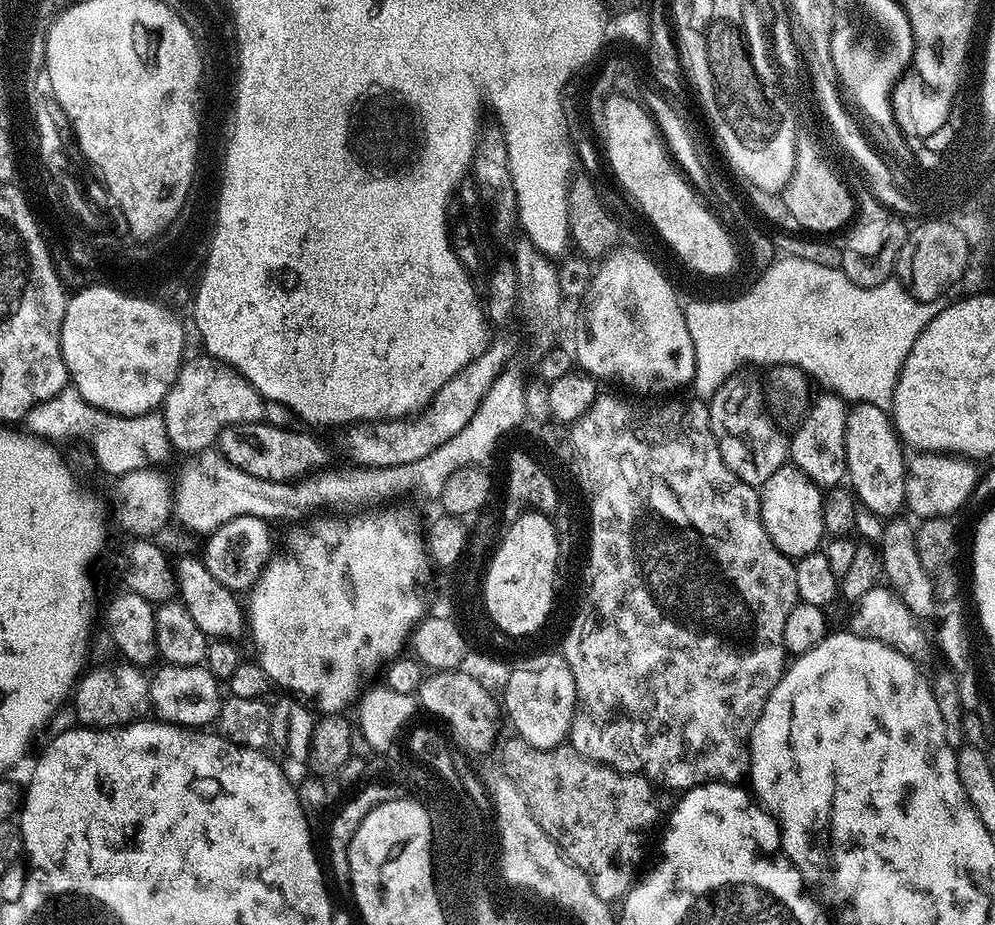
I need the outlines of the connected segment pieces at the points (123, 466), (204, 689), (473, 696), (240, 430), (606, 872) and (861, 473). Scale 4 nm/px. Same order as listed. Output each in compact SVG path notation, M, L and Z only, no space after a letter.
M94 411L88 412L88 416L92 416L92 420L84 424L84 432L88 432L88 436L96 436L96 446L90 450L91 455L100 463L101 470L109 472L112 478L149 465L159 465L159 460L170 452L166 422L159 411L141 416L96 416Z
M161 663L159 667L156 673L151 673L148 682L150 708L159 719L165 724L179 724L182 728L193 730L215 725L219 721L222 684L207 666L204 664L178 666Z
M433 671L420 681L418 689L418 704L430 715L437 716L448 723L450 731L456 735L460 744L465 744L472 752L484 752L492 743L495 745L496 731L502 724L502 708L497 697L489 692L469 675L460 671Z
M263 422L229 425L218 433L218 452L238 470L266 478L270 482L295 482L317 470L323 469L328 452L320 440L308 432L296 432L295 427L279 428Z
M512 734L509 737L504 745L499 745L500 760L504 763L501 764L502 770L526 798L538 826L546 830L548 837L562 849L573 865L586 872L598 898L616 902L627 896L629 888L637 883L636 867L644 860L644 847L656 824L657 789L652 781L643 774L635 776L619 772L617 768L599 764L597 760L588 760L568 742L559 744L557 748L535 748L521 736Z
M859 402L849 407L846 418L846 462L847 483L863 507L881 518L896 518L905 511L906 448L896 435L892 416L885 409Z

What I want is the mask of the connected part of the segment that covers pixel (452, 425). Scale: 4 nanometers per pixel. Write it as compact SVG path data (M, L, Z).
M496 340L490 349L474 359L442 386L418 417L403 420L377 421L373 424L362 424L353 427L349 432L348 448L352 462L361 467L385 468L386 466L405 465L424 458L426 454L438 446L448 442L458 434L463 426L477 412L482 398L489 392L493 380L507 367L514 350L509 345Z

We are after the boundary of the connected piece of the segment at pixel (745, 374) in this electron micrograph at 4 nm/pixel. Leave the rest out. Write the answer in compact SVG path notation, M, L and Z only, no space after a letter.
M741 370L736 372L707 401L708 417L714 438L718 442L718 450L726 462L728 469L742 482L759 486L774 474L774 470L785 467L789 459L789 437L784 436L782 429L776 425L774 417L768 413L766 384L760 381L756 370Z

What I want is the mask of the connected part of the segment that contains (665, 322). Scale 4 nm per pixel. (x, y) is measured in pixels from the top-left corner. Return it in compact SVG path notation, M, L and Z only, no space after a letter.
M613 250L599 261L592 278L592 290L586 297L584 308L584 333L580 336L580 341L574 347L574 360L583 371L589 376L596 377L597 381L613 380L616 384L621 384L624 388L629 388L632 392L638 392L644 384L645 388L656 390L658 394L672 394L675 388L691 385L692 379L696 377L696 363L694 362L694 342L690 342L690 330L686 330L686 318L684 317L684 304L680 297L674 297L672 289L668 288L663 280L661 272L656 272L652 268L650 258L643 251L640 252L620 252Z

